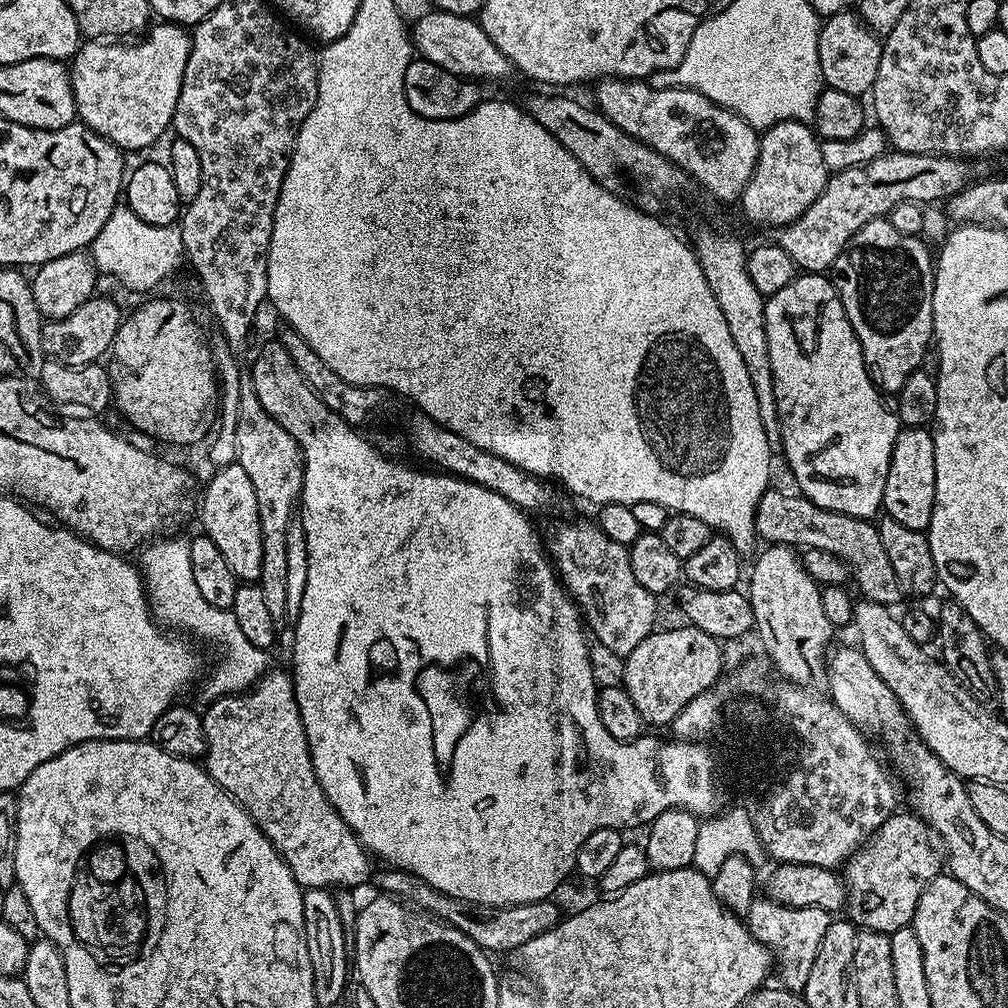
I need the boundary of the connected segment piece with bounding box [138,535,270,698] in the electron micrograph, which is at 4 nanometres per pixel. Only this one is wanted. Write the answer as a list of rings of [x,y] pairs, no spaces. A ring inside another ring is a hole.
[[[168,536],[156,538],[139,553],[138,571],[144,582],[149,609],[165,629],[181,628],[200,640],[209,640],[220,647],[220,657],[204,684],[208,698],[233,696],[235,692],[244,692],[252,687],[265,672],[269,671],[269,653],[265,649],[252,645],[238,626],[237,619],[231,610],[210,606],[202,598],[194,582],[194,573],[190,570],[190,546],[185,537]]]

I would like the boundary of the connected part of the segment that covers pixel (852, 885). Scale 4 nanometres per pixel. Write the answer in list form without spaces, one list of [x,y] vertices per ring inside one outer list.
[[[900,810],[888,816],[886,822],[878,826],[876,833],[868,837],[867,841],[848,857],[842,868],[846,889],[846,916],[857,929],[869,928],[875,932],[891,934],[894,930],[902,930],[911,925],[922,890],[926,890],[926,886],[942,872],[942,856],[934,840],[932,845],[931,839],[933,840],[933,837],[928,825],[919,816],[908,810]]]

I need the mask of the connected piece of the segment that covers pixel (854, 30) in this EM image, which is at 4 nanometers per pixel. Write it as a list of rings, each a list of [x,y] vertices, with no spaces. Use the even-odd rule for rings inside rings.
[[[855,11],[836,12],[827,17],[820,25],[818,38],[821,81],[845,94],[867,97],[874,86],[874,78],[878,78],[878,62],[882,62],[881,43],[881,37],[871,32]]]

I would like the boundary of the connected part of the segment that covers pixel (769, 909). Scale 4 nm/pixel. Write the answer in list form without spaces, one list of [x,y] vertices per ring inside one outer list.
[[[767,898],[753,900],[746,913],[746,923],[750,934],[774,953],[774,972],[780,975],[779,983],[791,992],[803,993],[810,966],[814,966],[814,954],[822,943],[822,934],[830,926],[833,917],[821,908],[791,908]]]

